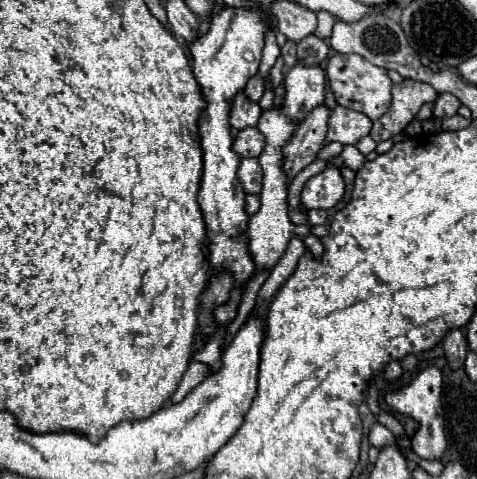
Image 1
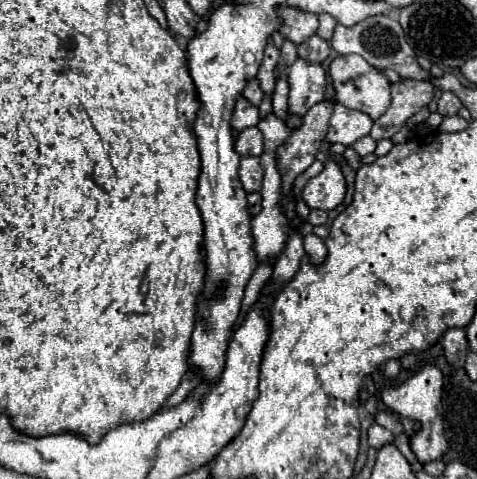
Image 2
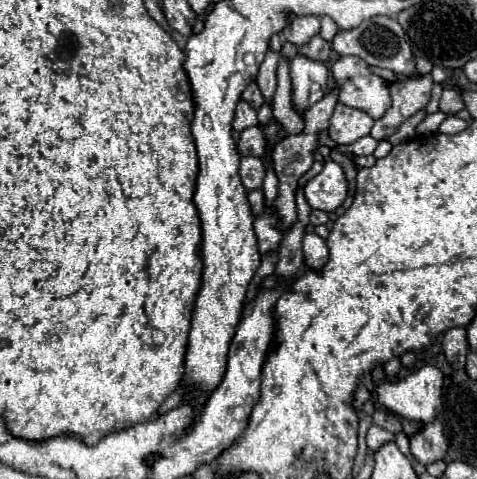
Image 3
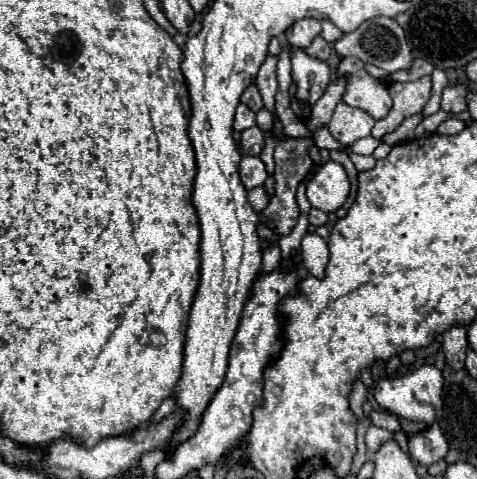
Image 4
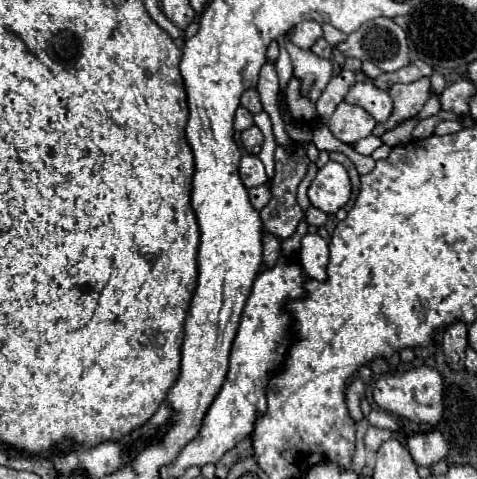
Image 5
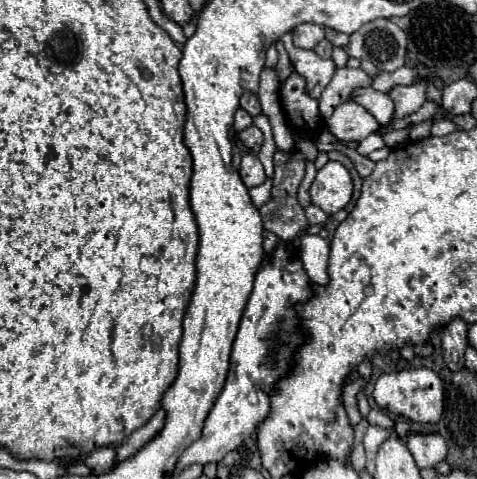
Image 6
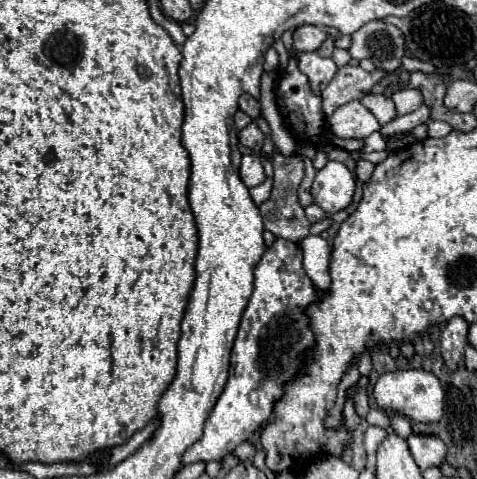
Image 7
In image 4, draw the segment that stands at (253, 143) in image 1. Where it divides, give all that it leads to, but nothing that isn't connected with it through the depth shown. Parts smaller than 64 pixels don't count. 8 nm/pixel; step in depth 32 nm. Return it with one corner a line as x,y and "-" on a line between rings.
252,126
252,128
246,128
242,132
242,138
240,138
240,148
244,154
250,154
250,156
260,156
262,148
264,148
264,132
258,128
258,126

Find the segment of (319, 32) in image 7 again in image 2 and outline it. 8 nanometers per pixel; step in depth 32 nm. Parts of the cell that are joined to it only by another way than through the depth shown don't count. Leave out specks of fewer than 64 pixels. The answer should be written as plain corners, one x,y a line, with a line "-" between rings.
278,6
278,16
282,20
280,34
284,34
294,44
302,44
318,30
318,18
312,12
304,12
292,6

